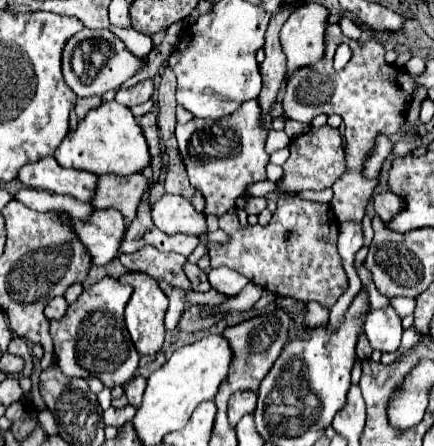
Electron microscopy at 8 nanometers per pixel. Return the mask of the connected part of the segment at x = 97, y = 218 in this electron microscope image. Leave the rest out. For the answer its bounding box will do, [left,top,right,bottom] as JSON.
[68,210,126,266]

